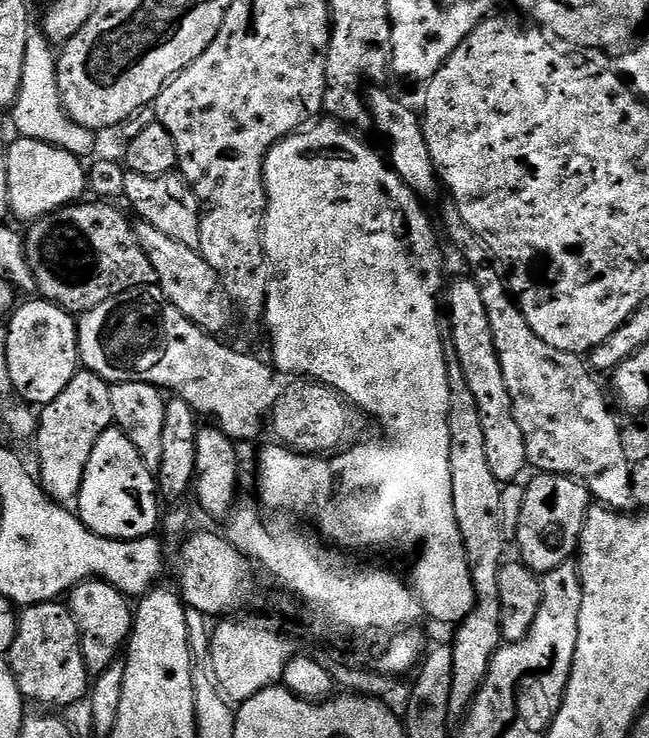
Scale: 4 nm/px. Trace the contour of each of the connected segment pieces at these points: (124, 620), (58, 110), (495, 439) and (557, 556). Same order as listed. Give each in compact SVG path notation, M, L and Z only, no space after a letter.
M89 578L67 593L66 607L72 612L80 631L80 645L86 670L93 677L98 677L111 664L117 663L125 651L128 638L132 634L133 605L129 597L123 596L118 589L107 584L105 580Z
M34 22L28 31L26 41L25 69L22 70L22 90L11 114L15 128L23 139L45 141L50 145L58 145L68 153L89 159L96 153L97 135L88 128L78 126L68 116L61 102L61 94L57 82L57 53L51 40L45 35L43 27Z
M471 278L456 280L447 285L446 320L452 323L450 338L454 342L454 350L458 350L458 362L466 373L466 382L470 382L470 391L478 401L478 414L482 414L482 434L486 434L486 462L490 462L490 471L498 478L501 485L507 486L521 479L524 468L529 467L526 454L526 442L522 438L522 430L518 430L518 422L512 413L510 390L506 390L506 378L502 378L502 362L498 358L498 350L494 350L494 334L490 334L490 318L486 318L486 306L482 303L482 294L478 294L478 286Z
M536 474L533 477L524 490L514 544L520 547L522 563L532 572L543 574L558 570L558 566L569 563L577 555L590 497L587 488L570 476Z

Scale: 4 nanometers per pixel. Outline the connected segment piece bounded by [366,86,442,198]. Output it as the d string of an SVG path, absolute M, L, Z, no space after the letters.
M372 86L367 89L366 103L368 112L372 115L372 128L380 131L384 144L388 147L386 159L395 172L400 175L402 182L411 192L421 198L432 196L436 191L441 191L440 178L436 174L434 158L430 158L430 146L426 146L424 121L421 113L416 112L408 104L403 104L392 92L387 92L387 87Z

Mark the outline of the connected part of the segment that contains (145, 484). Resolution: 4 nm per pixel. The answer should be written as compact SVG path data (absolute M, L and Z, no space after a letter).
M118 427L104 431L94 442L90 462L78 497L78 515L90 531L111 540L137 540L153 535L162 520L158 501L157 477L142 462L142 454L134 450L134 442Z

